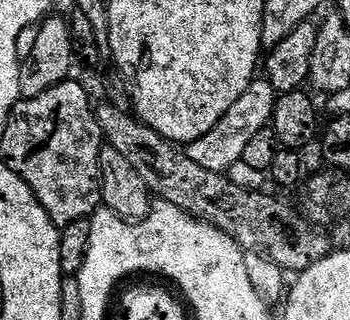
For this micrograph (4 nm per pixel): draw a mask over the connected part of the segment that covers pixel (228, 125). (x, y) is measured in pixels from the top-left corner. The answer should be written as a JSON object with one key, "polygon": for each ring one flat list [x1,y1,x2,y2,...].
{"polygon":[[265,79,254,80,245,91,244,97,232,105,214,128,185,146,185,154,203,169,225,174,234,163,242,160,244,150,254,135,269,128,273,120,277,96,277,92]]}

